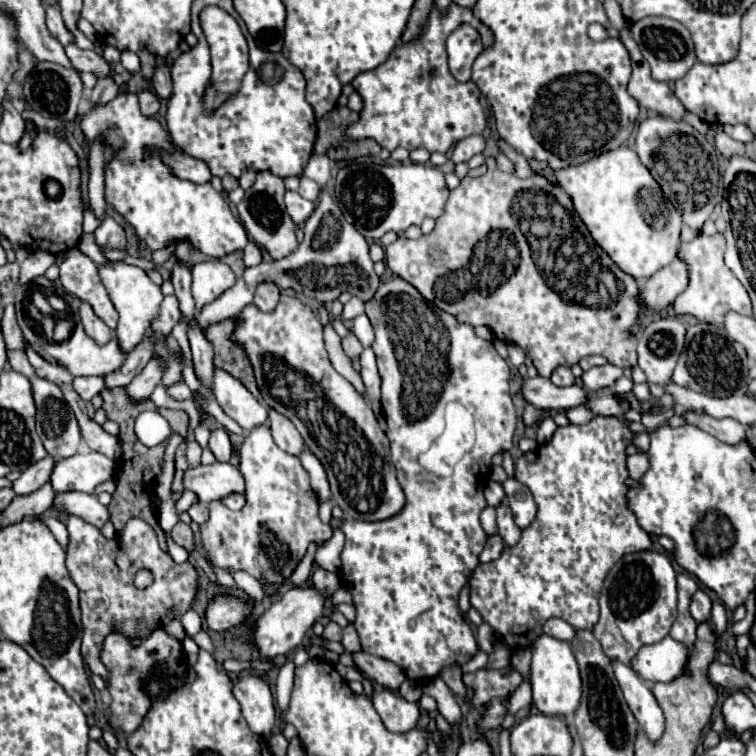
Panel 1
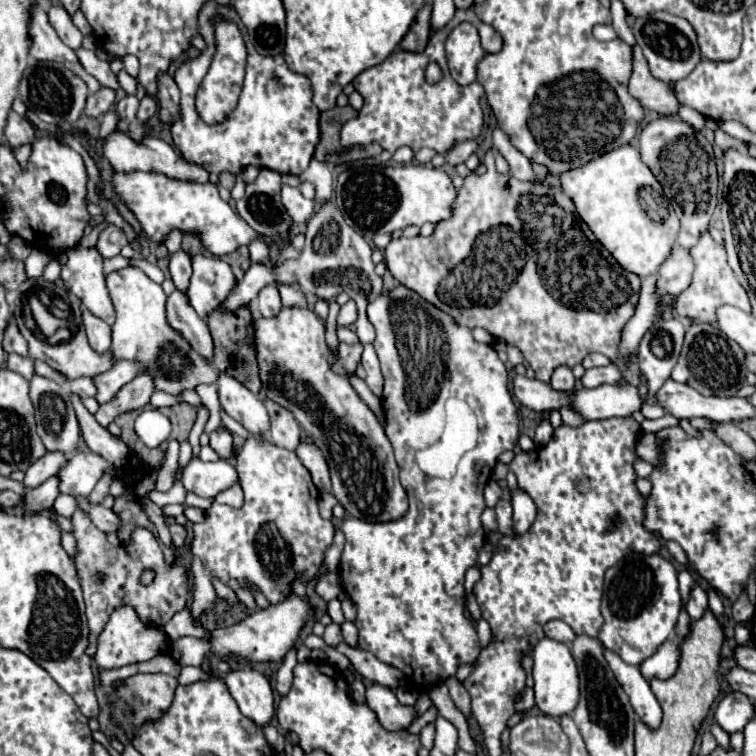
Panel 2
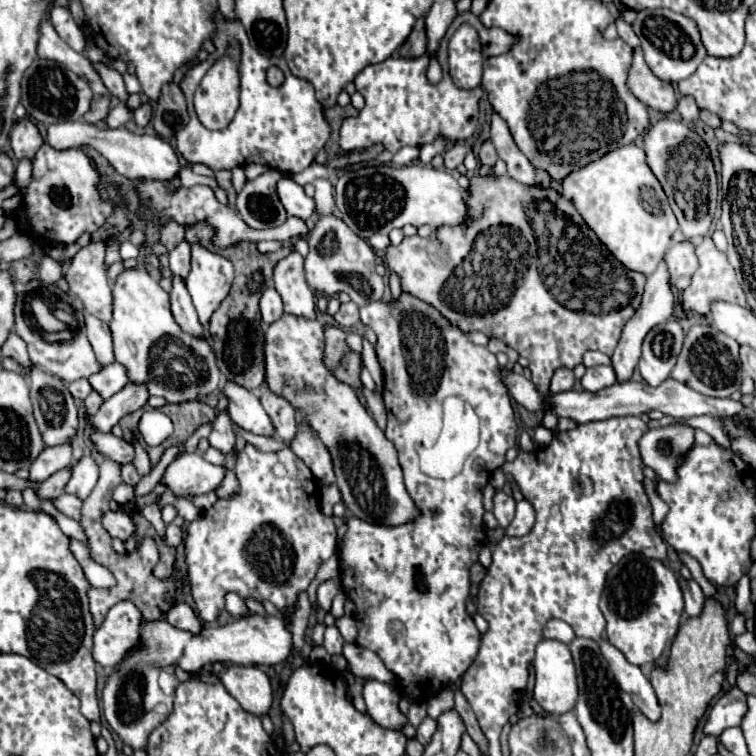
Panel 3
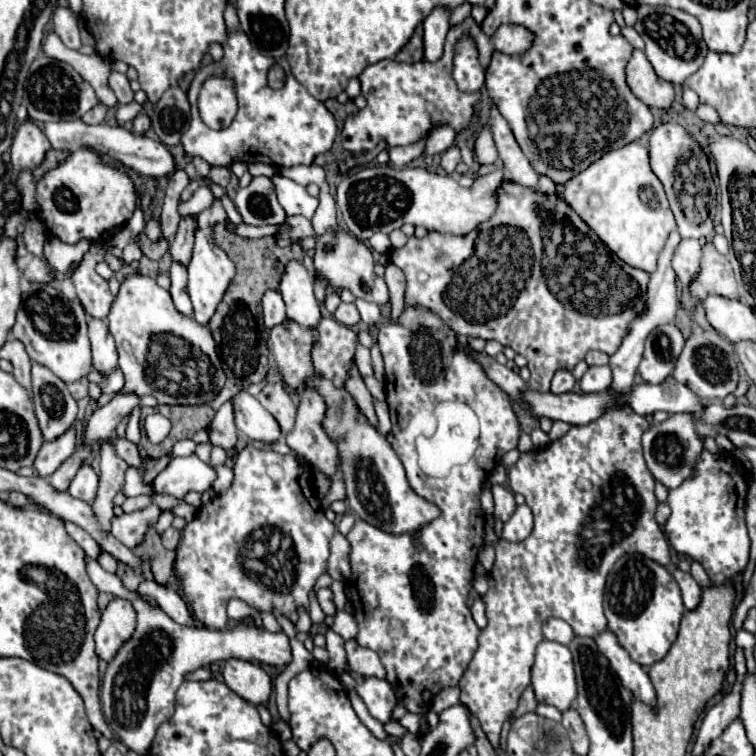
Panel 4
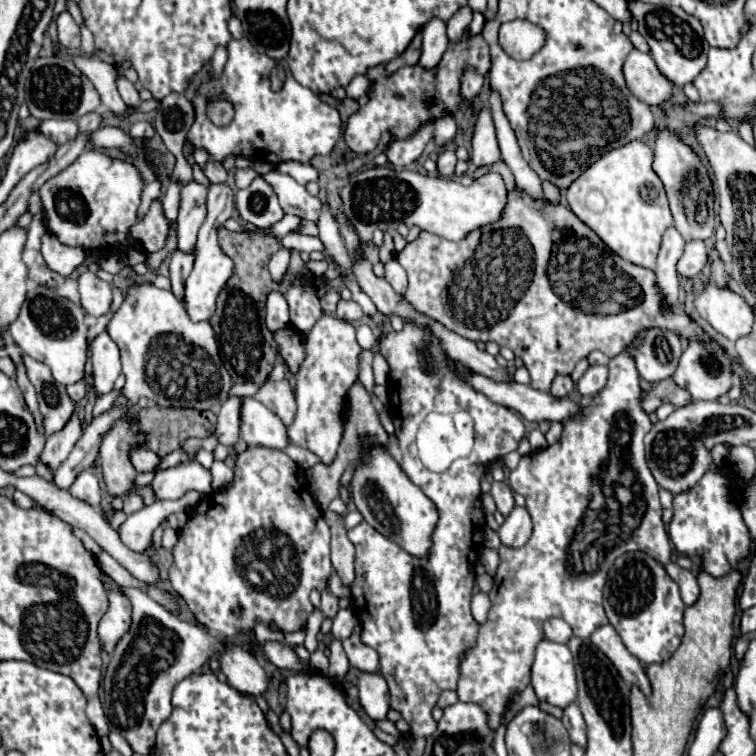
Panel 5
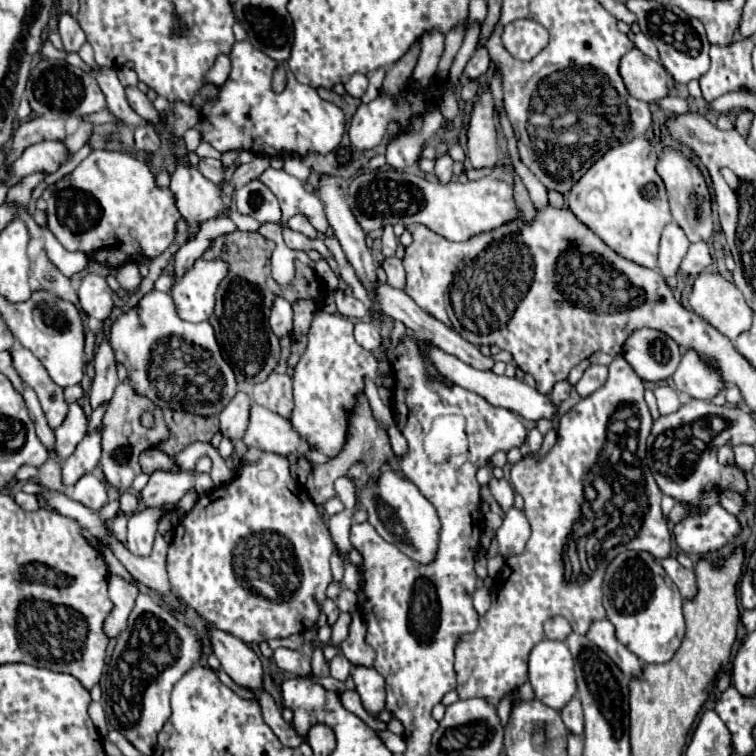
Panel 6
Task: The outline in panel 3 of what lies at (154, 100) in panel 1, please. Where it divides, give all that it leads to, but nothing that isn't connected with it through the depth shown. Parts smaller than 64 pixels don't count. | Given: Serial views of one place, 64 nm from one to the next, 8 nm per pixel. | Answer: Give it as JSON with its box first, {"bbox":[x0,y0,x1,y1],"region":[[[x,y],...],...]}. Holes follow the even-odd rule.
{"bbox":[134,102,152,126],"region":[[[146,102],[146,104],[142,104],[142,106],[134,112],[134,122],[136,122],[138,126],[146,126],[146,124],[150,122],[150,116],[152,116],[152,106],[150,106],[150,102]]]}

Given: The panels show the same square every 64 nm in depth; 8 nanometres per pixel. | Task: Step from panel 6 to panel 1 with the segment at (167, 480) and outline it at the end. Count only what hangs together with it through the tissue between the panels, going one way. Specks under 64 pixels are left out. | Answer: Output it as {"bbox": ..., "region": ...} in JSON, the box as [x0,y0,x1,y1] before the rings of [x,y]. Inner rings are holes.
{"bbox":[184,462,244,502],"region":[[[214,462],[186,470],[184,488],[192,490],[202,502],[222,500],[230,494],[244,494],[244,476],[228,462]]]}

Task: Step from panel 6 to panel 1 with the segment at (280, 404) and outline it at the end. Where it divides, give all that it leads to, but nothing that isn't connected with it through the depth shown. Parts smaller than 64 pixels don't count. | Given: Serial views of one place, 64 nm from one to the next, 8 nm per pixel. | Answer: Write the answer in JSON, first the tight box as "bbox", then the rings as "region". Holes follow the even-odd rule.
{"bbox":[270,410,304,456],"region":[[[270,410],[270,430],[272,436],[276,438],[276,444],[284,452],[292,456],[300,456],[300,452],[304,450],[304,440],[300,438],[300,432],[292,426],[292,422],[288,422],[288,418],[276,414],[276,410]]]}

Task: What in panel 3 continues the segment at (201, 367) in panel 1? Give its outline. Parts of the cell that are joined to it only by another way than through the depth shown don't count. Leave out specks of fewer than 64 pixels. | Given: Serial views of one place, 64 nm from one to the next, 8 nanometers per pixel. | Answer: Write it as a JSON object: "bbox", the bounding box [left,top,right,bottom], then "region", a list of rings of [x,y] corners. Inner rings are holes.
{"bbox":[170,278,210,342],"region":[[[174,278],[174,288],[170,292],[170,310],[172,310],[176,324],[180,324],[180,328],[186,334],[196,336],[196,338],[204,338],[210,342],[210,332],[200,324],[196,310],[192,306],[192,300],[188,298],[186,284],[180,278]]]}

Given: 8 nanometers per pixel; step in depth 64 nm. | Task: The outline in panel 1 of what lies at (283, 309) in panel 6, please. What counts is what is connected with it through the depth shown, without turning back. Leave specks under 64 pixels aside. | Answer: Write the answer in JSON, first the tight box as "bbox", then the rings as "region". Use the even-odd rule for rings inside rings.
{"bbox":[254,282,280,312],"region":[[[260,282],[260,284],[256,286],[254,304],[256,304],[260,310],[264,310],[264,312],[274,310],[278,298],[280,298],[280,290],[278,290],[276,284],[272,284],[272,282]]]}

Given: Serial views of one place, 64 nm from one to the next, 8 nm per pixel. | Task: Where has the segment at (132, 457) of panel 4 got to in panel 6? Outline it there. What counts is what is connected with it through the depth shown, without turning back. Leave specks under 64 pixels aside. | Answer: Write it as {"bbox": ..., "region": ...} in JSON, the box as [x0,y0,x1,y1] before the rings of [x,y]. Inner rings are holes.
{"bbox":[138,448,178,474],"region":[[[156,448],[144,450],[144,452],[140,454],[138,462],[140,462],[142,472],[146,472],[146,474],[156,472],[156,470],[178,470],[178,466],[174,466],[174,460],[172,460],[168,454],[156,450]]]}

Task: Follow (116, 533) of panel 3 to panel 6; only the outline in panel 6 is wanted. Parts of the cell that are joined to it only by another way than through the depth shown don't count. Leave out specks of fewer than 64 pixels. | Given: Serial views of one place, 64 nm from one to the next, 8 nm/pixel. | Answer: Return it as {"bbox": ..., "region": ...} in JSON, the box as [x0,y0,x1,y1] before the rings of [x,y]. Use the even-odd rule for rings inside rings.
{"bbox":[126,504,176,556],"region":[[[162,504],[162,506],[154,506],[154,508],[144,508],[142,512],[132,514],[128,518],[128,536],[126,536],[128,550],[136,556],[150,554],[160,518],[174,508],[176,508],[176,504]]]}

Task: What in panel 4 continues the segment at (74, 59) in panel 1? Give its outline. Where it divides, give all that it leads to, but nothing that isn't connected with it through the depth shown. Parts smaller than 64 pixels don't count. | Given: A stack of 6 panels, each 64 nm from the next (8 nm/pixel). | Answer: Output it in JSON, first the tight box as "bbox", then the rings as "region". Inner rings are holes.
{"bbox":[108,72,134,104],"region":[[[110,72],[110,76],[108,76],[108,84],[110,84],[110,88],[112,88],[112,92],[116,94],[116,98],[118,98],[120,104],[128,104],[128,102],[132,102],[134,92],[130,90],[130,84],[128,84],[126,74]]]}

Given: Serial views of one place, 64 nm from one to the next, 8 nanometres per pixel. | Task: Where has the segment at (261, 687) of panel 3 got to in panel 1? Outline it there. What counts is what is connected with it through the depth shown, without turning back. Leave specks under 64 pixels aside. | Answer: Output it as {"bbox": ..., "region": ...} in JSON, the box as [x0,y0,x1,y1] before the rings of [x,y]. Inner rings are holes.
{"bbox":[234,676,276,740],"region":[[[240,676],[234,680],[234,696],[242,706],[242,716],[246,718],[250,730],[268,740],[276,722],[274,698],[268,684],[258,676]]]}

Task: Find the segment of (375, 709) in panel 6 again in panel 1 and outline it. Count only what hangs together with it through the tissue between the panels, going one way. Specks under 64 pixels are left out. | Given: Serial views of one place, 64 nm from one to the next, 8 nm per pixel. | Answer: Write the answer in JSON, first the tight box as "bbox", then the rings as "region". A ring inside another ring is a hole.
{"bbox":[372,688,420,734],"region":[[[384,688],[374,690],[372,704],[376,706],[376,712],[380,714],[384,726],[390,732],[404,734],[404,732],[412,730],[418,722],[418,716],[420,716],[416,702],[408,702],[408,700],[396,696],[394,692],[384,690]]]}

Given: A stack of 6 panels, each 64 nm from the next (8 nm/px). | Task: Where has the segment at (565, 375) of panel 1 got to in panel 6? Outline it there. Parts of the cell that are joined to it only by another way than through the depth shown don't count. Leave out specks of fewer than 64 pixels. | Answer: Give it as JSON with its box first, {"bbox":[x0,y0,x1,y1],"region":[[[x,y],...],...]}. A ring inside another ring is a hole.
{"bbox":[550,380,572,404],"region":[[[560,380],[560,382],[556,382],[554,390],[552,390],[552,392],[550,393],[550,399],[552,400],[552,402],[560,404],[560,402],[564,402],[564,400],[568,398],[570,390],[572,390],[570,382],[568,382],[568,380]]]}

